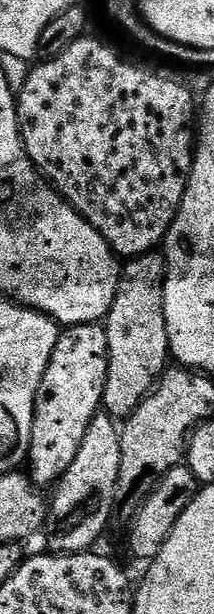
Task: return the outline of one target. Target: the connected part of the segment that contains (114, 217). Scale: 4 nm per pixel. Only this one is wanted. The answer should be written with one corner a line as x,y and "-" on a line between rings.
82,37
67,45
59,57
51,57
38,62
33,72
25,79
21,91
16,92
17,120
21,130
21,140
25,146
27,157
37,166
38,171
65,200
69,202
101,234
103,241
113,250
113,254
126,260
135,259
139,255
150,254
160,248
165,241
165,235
171,229
175,217
179,213
179,205
185,196
189,184
189,174
193,168
193,153
195,150
195,103
193,95
181,83
173,79
164,79
153,71
144,71
125,59
120,59
111,48
97,39

